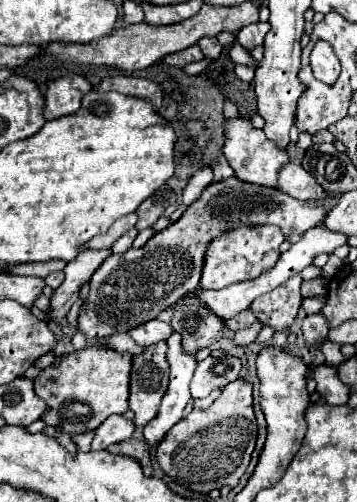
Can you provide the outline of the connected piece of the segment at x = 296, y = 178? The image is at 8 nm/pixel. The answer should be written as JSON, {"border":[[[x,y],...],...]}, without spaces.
{"border":[[[292,162],[286,164],[286,168],[282,168],[282,172],[278,174],[278,184],[282,192],[298,200],[312,202],[312,200],[326,198],[324,188],[300,164],[292,164]]]}

